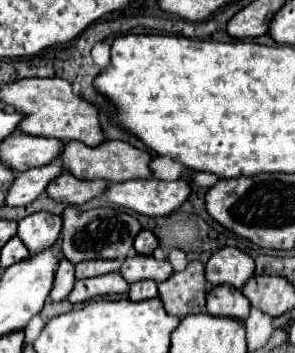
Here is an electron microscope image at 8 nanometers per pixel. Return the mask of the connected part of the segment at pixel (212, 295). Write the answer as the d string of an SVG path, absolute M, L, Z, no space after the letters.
M215 285L207 291L207 313L211 315L229 315L235 319L247 319L249 301L233 285Z

